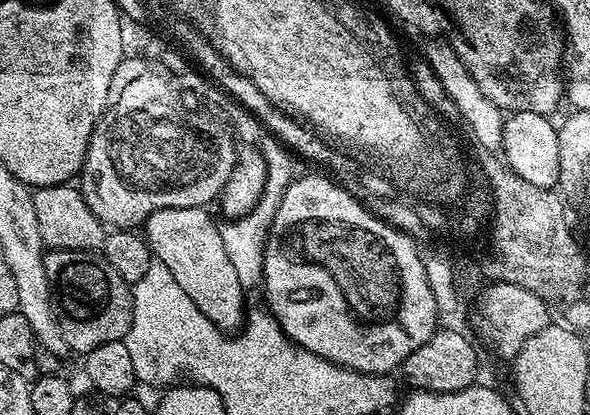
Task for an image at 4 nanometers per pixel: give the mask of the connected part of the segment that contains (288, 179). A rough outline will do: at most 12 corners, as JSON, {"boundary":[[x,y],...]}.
{"boundary":[[261,136],[263,194],[250,213],[219,225],[244,290],[262,285],[264,244],[299,172],[278,139]]}

